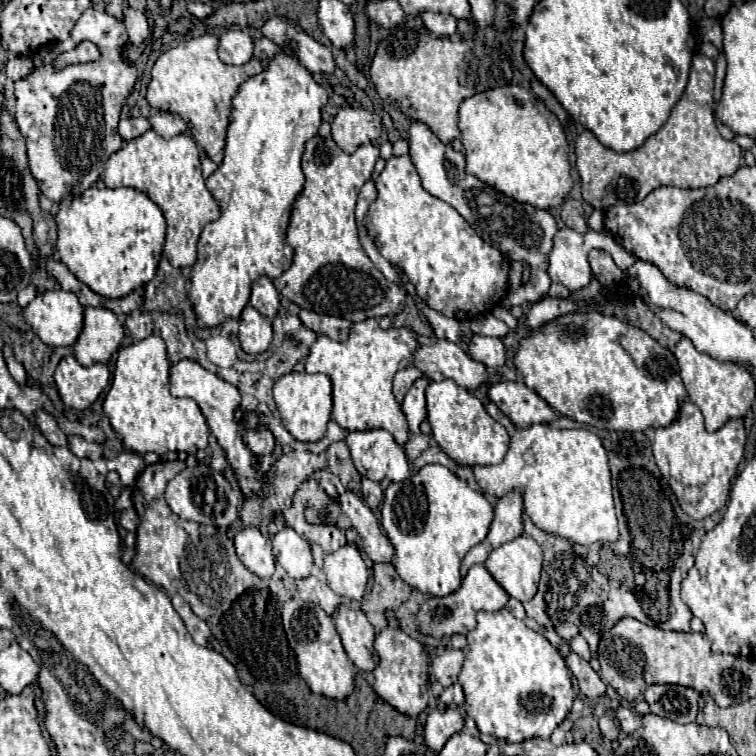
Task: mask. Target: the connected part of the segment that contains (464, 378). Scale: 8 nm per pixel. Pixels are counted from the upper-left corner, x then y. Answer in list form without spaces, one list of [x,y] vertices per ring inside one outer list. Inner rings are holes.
[[[438,339],[430,345],[422,345],[414,355],[416,367],[432,381],[452,379],[460,387],[474,391],[482,383],[490,381],[488,367],[470,359],[456,343]]]

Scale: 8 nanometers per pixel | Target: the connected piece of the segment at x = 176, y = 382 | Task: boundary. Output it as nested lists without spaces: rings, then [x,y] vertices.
[[[180,359],[180,361],[172,363],[172,367],[170,367],[170,393],[174,397],[188,397],[198,403],[198,407],[202,409],[202,415],[206,417],[210,431],[216,435],[220,447],[224,449],[230,465],[234,467],[234,471],[238,475],[238,485],[240,485],[242,493],[248,491],[248,487],[252,487],[252,483],[256,483],[256,479],[260,479],[260,475],[264,475],[264,473],[254,469],[256,457],[248,451],[248,447],[244,447],[244,441],[240,437],[244,427],[240,427],[240,423],[236,423],[236,419],[234,419],[234,411],[236,411],[236,407],[240,407],[238,389],[234,385],[226,383],[224,379],[220,379],[218,375],[210,373],[208,369],[204,369],[200,363],[196,363],[192,359]]]

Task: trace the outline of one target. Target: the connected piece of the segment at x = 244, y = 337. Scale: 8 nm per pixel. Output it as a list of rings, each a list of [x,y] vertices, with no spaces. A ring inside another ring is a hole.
[[[246,305],[240,317],[240,345],[246,353],[258,355],[268,349],[272,343],[272,325],[270,319],[260,315],[252,305]]]

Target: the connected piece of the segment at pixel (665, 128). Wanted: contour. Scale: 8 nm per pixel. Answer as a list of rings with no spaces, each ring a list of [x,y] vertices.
[[[696,53],[692,57],[690,67],[690,81],[680,97],[680,101],[672,107],[668,121],[662,125],[662,129],[654,135],[650,135],[642,147],[630,151],[630,153],[616,153],[608,147],[604,147],[590,131],[584,131],[576,139],[576,167],[582,181],[582,197],[588,205],[596,209],[606,209],[612,205],[630,205],[632,201],[642,201],[652,189],[662,185],[676,185],[680,189],[698,189],[714,185],[718,179],[734,175],[740,167],[742,149],[734,141],[726,141],[714,123],[714,61],[702,53]]]

